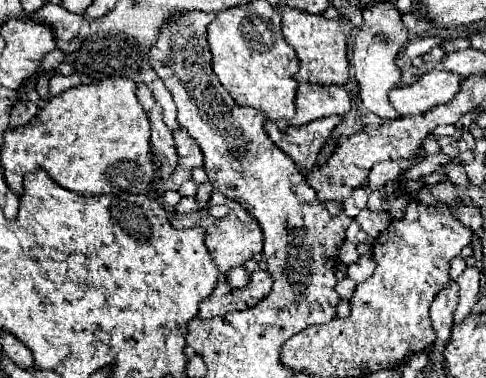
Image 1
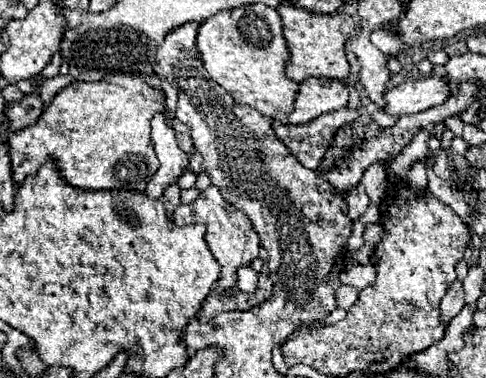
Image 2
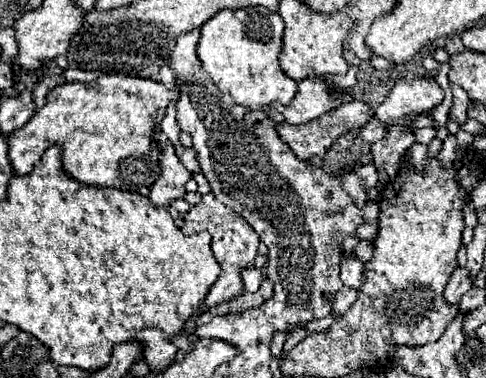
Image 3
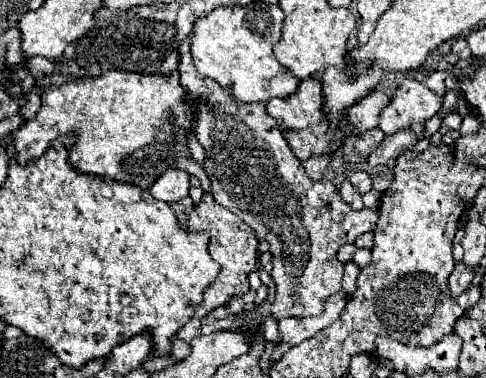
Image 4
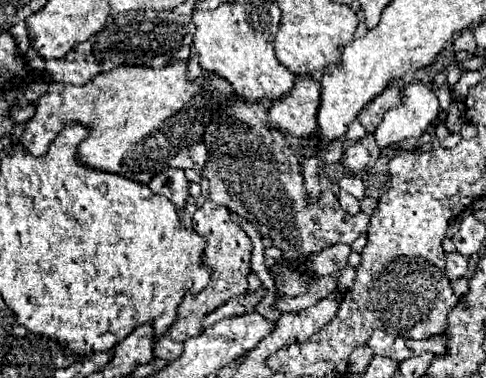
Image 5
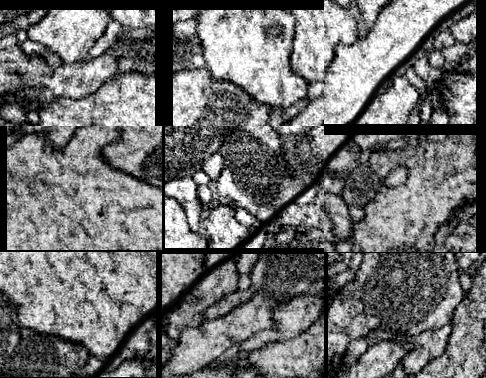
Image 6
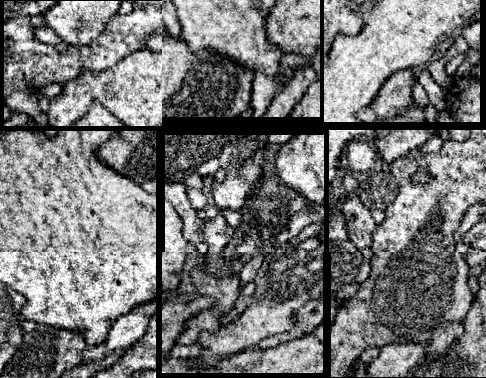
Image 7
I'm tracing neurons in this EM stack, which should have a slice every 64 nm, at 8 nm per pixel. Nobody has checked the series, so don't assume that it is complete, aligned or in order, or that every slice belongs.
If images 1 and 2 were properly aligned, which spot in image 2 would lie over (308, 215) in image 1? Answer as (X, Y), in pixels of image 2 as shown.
(309, 219)

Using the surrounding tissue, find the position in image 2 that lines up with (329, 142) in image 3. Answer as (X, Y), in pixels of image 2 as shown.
(330, 145)

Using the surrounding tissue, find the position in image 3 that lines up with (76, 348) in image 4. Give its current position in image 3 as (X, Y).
(79, 346)

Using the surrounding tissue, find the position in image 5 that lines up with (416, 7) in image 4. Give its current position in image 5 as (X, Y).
(421, 0)

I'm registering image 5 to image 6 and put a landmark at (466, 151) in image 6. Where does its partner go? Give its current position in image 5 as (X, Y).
(480, 157)

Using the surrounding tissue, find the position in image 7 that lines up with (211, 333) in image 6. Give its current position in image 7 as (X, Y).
(221, 336)

